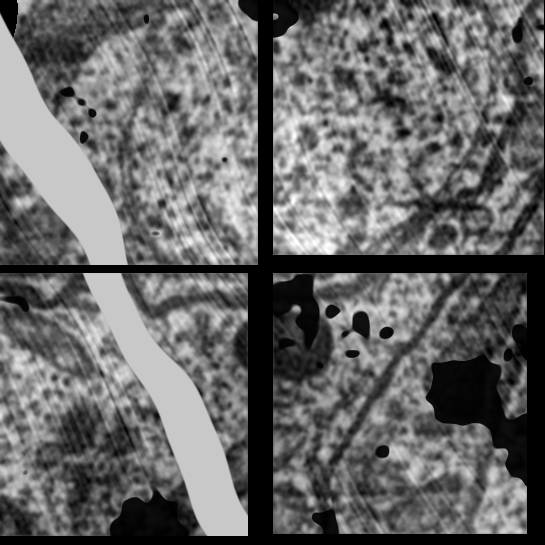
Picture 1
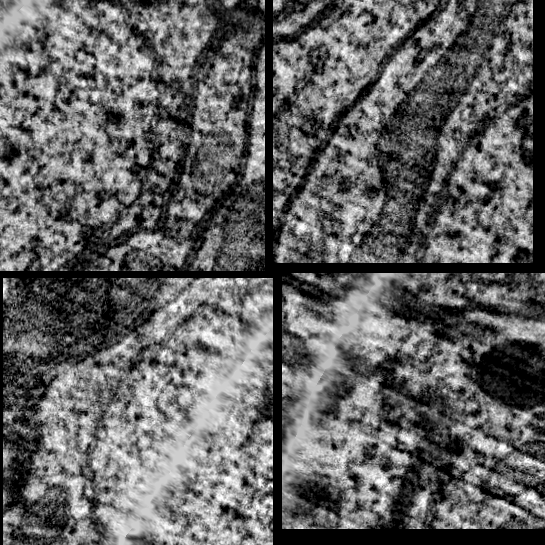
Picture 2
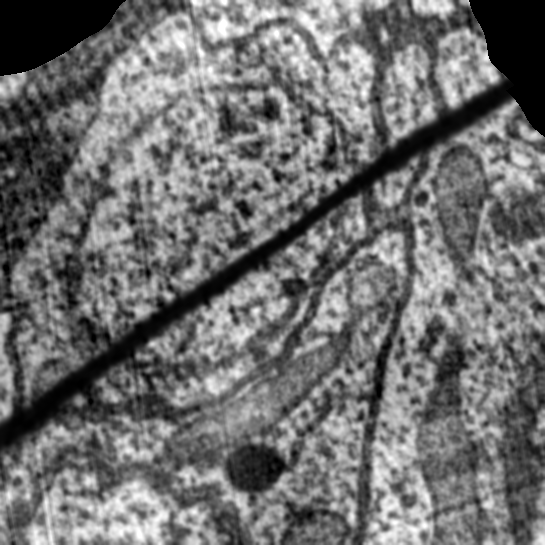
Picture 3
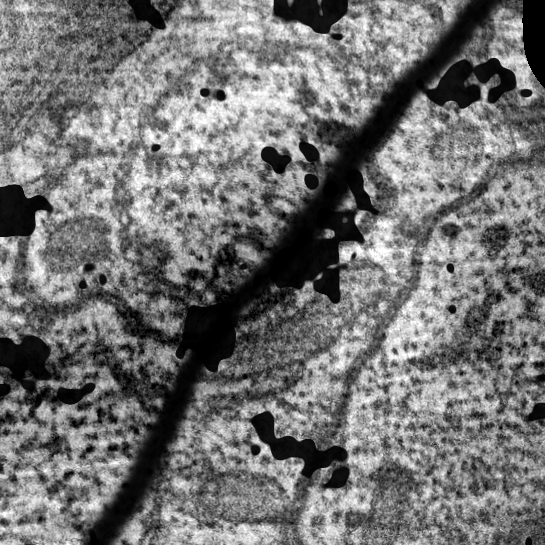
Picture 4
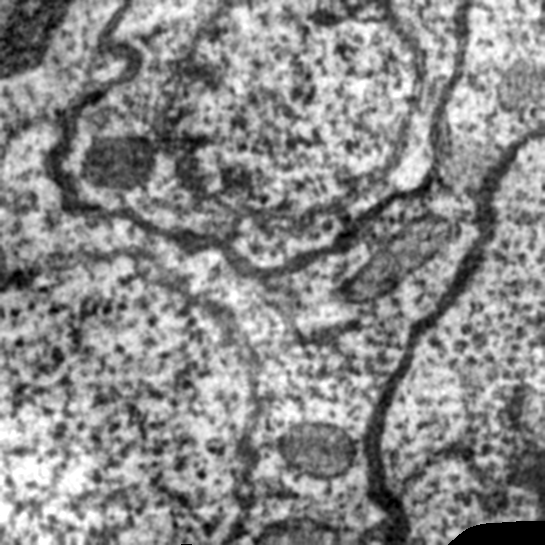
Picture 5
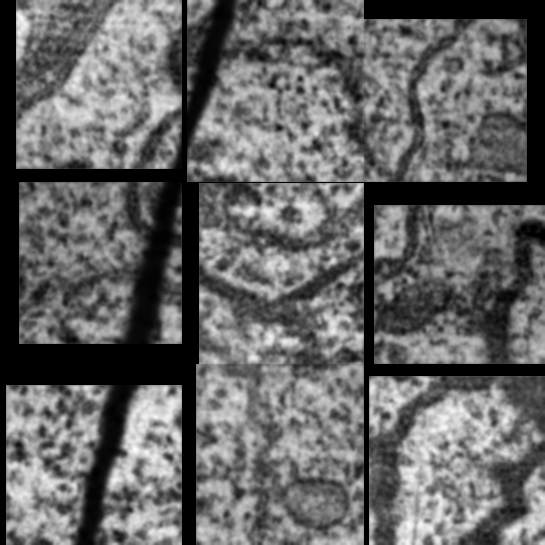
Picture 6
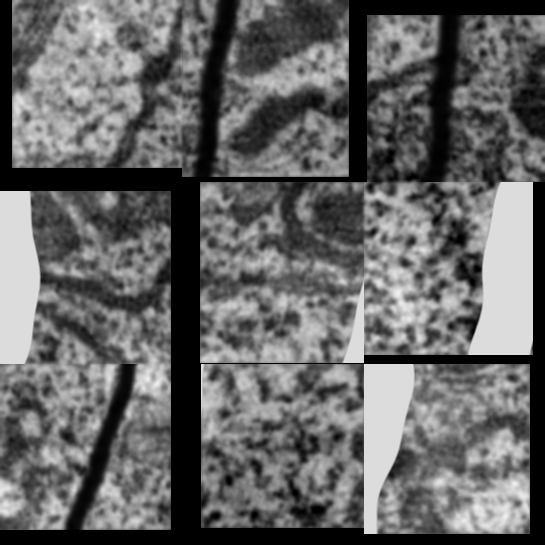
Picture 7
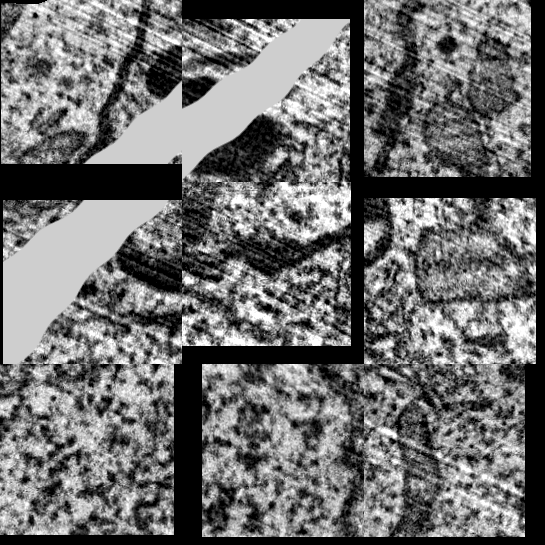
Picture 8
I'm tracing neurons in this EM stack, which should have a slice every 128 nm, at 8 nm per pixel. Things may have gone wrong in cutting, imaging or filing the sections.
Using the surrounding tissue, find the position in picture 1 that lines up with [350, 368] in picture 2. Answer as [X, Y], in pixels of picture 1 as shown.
[79, 369]

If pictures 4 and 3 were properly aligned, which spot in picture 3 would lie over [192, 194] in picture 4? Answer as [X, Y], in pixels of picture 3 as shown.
[159, 289]

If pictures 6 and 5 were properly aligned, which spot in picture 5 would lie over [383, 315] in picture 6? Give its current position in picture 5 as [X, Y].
[395, 243]

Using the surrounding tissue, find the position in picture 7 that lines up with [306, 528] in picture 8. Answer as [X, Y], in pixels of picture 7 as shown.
[329, 498]

